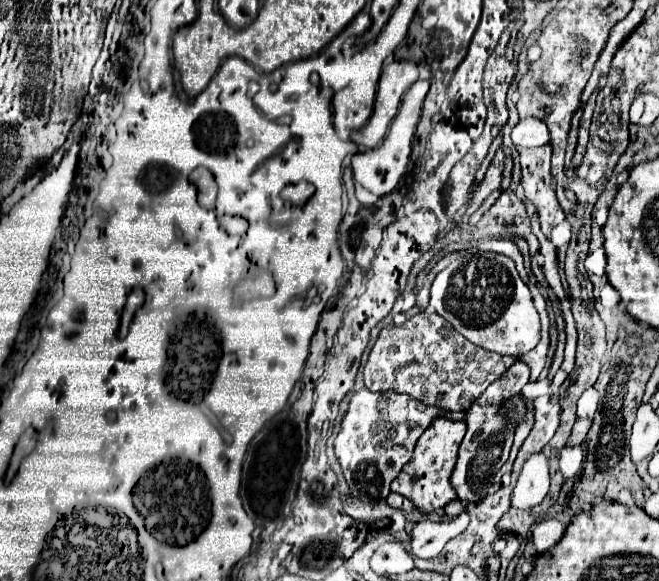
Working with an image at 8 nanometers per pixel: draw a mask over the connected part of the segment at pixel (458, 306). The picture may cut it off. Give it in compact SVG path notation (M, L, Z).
M471 247L433 279L429 305L467 341L499 355L521 357L541 339L541 319L529 287L521 281L513 259Z

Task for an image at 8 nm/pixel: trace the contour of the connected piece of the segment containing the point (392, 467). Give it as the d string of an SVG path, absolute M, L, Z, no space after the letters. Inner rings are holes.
M367 387L353 393L349 409L335 437L335 455L343 469L351 495L363 503L379 503L389 495L391 481L411 459L417 439L435 419L435 407L427 407L397 391L373 393Z

